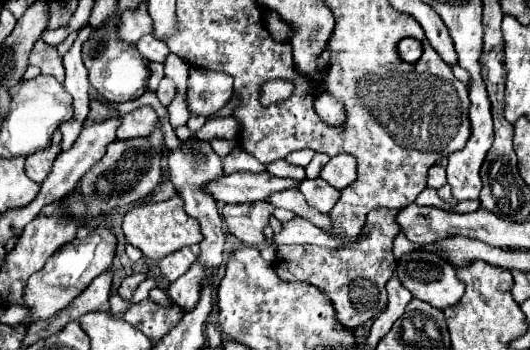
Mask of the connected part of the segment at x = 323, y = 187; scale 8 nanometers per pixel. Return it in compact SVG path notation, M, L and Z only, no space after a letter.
M321 177L317 179L303 179L299 185L299 191L305 195L307 203L315 207L321 213L329 213L335 203L339 201L339 191L325 183Z

